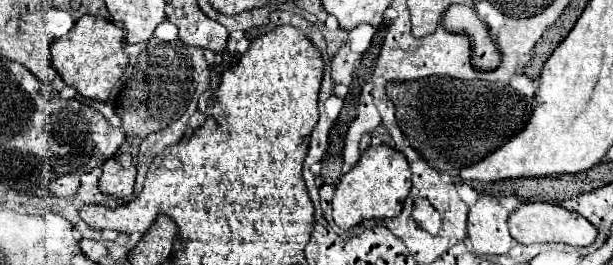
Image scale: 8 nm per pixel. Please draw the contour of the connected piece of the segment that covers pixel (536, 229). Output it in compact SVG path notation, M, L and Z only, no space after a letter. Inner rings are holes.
M525 203L517 207L509 215L509 231L511 237L521 245L533 245L533 243L567 243L567 245L591 245L597 239L597 227L587 223L581 215L575 215L573 211L567 211L565 207L559 207L555 203Z

